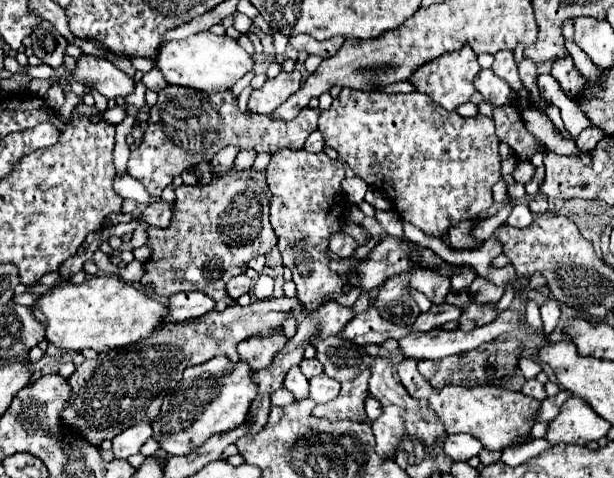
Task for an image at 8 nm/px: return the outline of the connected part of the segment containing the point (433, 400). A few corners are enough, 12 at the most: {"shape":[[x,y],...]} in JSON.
{"shape":[[414,359],[398,377],[450,435],[502,451],[528,435],[540,401],[504,387],[434,389]]}

